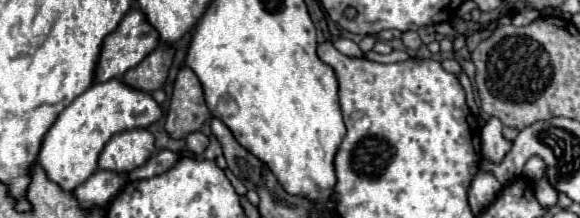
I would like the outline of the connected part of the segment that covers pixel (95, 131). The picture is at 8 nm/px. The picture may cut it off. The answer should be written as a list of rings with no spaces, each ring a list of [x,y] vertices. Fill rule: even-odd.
[[[119,77],[95,83],[83,95],[79,95],[69,107],[65,107],[65,111],[57,117],[57,121],[45,135],[39,153],[39,163],[45,163],[45,173],[51,181],[59,183],[65,191],[73,191],[97,169],[101,149],[117,131],[149,127],[159,117],[161,107],[151,97],[151,93],[133,89]]]

